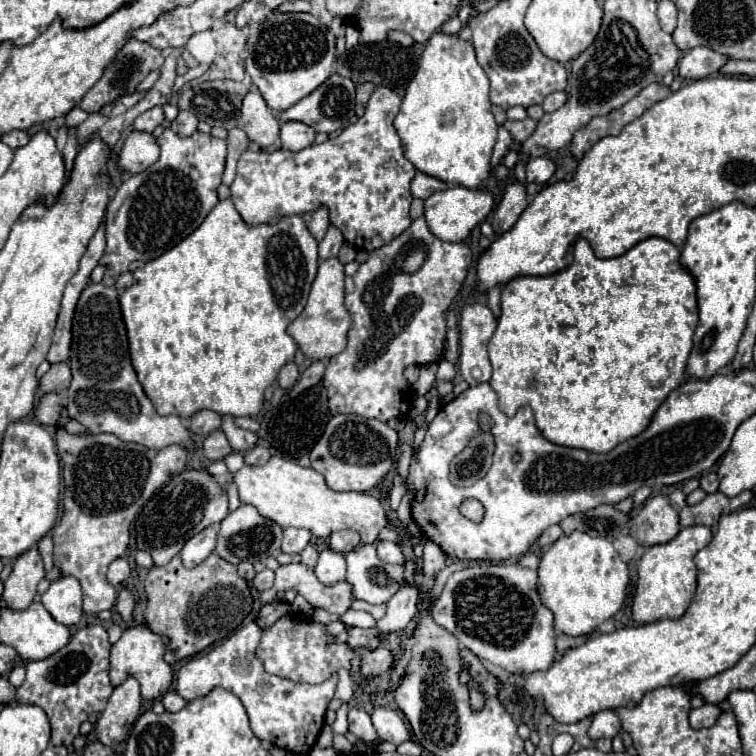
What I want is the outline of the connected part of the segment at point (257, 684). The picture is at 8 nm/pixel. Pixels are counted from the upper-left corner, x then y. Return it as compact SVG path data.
M257 623L243 625L231 637L219 641L217 645L211 645L201 655L189 659L177 671L177 693L189 701L193 697L203 697L213 687L223 687L243 701L251 721L251 729L259 739L269 741L271 745L281 747L289 753L307 755L319 737L323 717L329 701L333 699L339 677L337 673L333 673L323 683L311 685L267 673L261 659L255 655L261 633L263 631Z

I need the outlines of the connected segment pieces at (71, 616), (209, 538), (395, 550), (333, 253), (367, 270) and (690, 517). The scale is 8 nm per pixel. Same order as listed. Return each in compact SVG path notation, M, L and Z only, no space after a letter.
M59 577L41 595L41 603L53 615L53 619L69 627L79 623L83 617L81 601L83 601L81 585L75 577Z
M211 525L207 529L203 529L201 533L193 535L181 549L181 561L187 569L197 567L205 557L209 557L209 553L215 551L215 543L217 543L217 525Z
M379 541L377 543L377 553L385 563L403 563L403 553L397 543L391 541Z
M331 225L331 227L327 229L325 239L319 243L319 257L321 257L321 259L337 257L337 253L339 253L341 245L343 245L343 233L341 233L341 229L339 229L339 227Z
M419 217L397 239L375 249L359 271L345 279L345 305L353 315L353 327L349 331L345 351L329 359L323 377L323 387L329 395L329 411L333 415L355 413L361 417L389 421L407 413L409 397L413 399L413 393L403 377L403 369L407 365L427 365L441 359L447 333L445 311L467 275L471 259L471 249L467 245L437 239L429 231L425 217Z
M721 491L707 495L701 503L693 505L693 507L685 507L679 511L681 517L681 525L683 527L691 527L691 525L707 525L713 527L717 525L721 513L731 513L737 511L741 507L745 507L747 503L751 503L753 499L753 491L743 491L737 497L727 497Z

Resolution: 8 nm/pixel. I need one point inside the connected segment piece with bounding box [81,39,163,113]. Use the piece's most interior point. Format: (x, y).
(136, 60)

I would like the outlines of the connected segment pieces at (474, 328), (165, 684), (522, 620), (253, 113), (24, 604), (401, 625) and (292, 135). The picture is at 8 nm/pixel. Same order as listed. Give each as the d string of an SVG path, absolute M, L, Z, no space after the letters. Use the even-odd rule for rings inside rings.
M485 303L467 305L461 311L461 355L459 369L469 385L479 385L491 379L491 361L487 355L487 343L495 333L497 319Z
M137 625L137 627L123 631L121 639L111 647L111 669L109 669L111 685L117 687L121 685L121 681L125 681L125 677L133 675L141 683L143 699L153 701L161 697L169 689L171 679L173 679L173 671L169 663L163 659L163 653L165 653L165 645L161 637L155 635L147 625Z
M483 563L453 573L447 579L441 597L433 603L433 619L451 631L461 641L461 645L471 649L479 659L503 669L509 675L545 671L555 659L553 613L541 603L537 595L537 571L521 565Z
M251 89L243 101L241 127L245 129L247 137L261 149L267 149L279 137L279 121L265 105L265 99L257 89Z
M33 547L17 557L13 565L13 573L5 581L3 601L5 607L23 611L33 603L33 597L37 593L37 583L45 577L43 559L39 551Z
M405 585L399 593L391 597L387 603L387 613L377 621L377 637L379 641L389 639L389 635L403 631L411 619L417 613L417 599L419 599L419 589L415 585Z
M289 121L283 123L283 131L281 131L281 147L289 149L289 151L301 151L309 145L315 143L315 131L299 121Z

